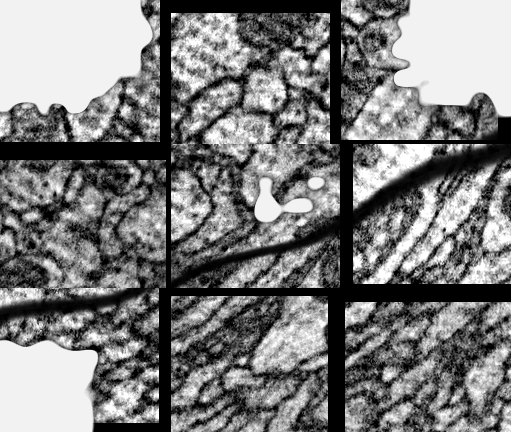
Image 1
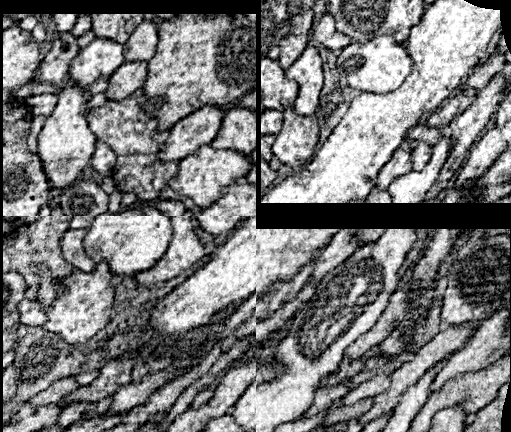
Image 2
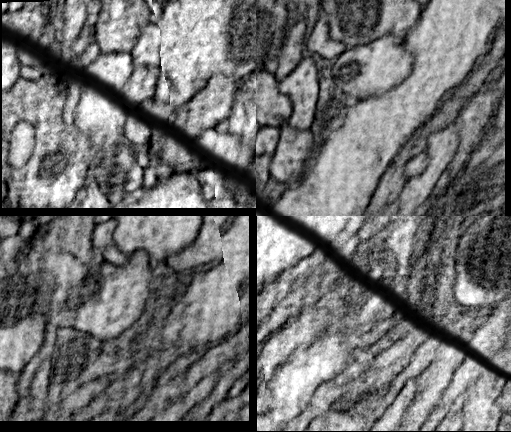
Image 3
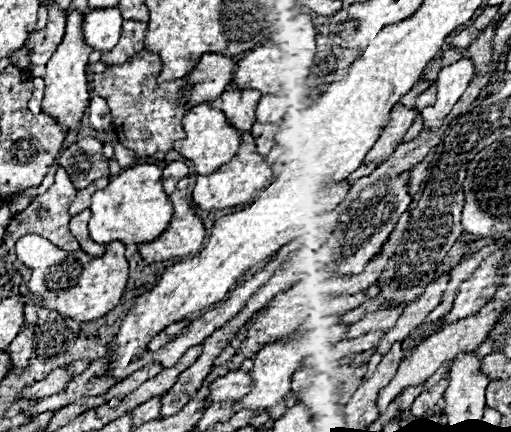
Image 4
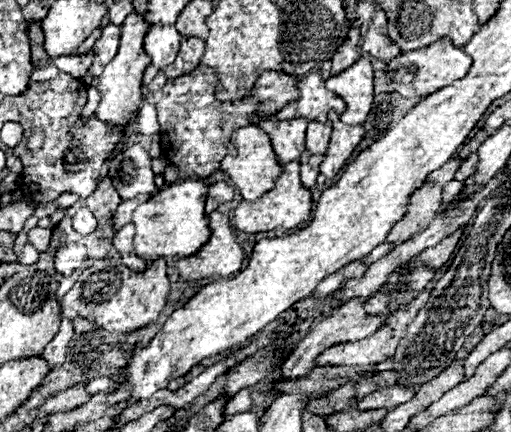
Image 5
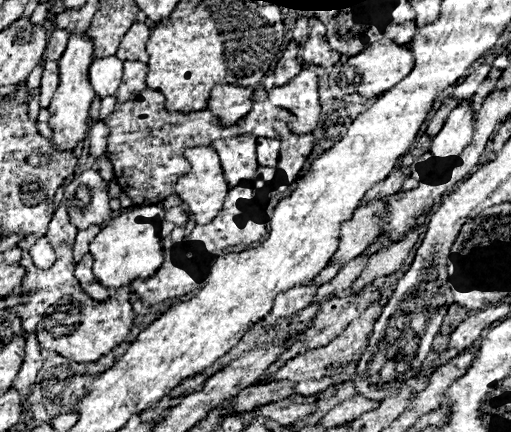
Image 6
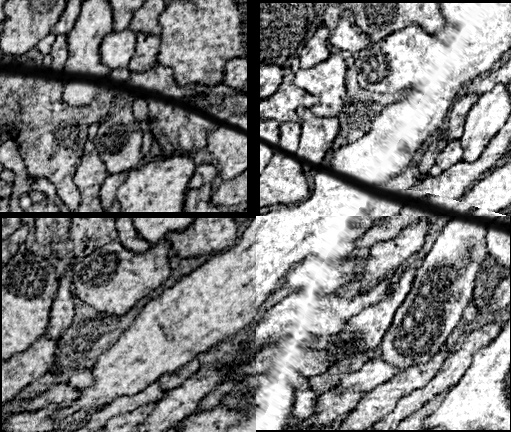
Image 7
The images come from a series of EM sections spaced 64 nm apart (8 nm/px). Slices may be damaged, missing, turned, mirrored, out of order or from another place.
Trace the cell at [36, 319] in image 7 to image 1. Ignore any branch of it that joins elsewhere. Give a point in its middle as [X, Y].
[7, 289]

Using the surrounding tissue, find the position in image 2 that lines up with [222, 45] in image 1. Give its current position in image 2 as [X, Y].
[196, 84]

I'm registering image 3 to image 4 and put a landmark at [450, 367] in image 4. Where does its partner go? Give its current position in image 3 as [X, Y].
[461, 410]

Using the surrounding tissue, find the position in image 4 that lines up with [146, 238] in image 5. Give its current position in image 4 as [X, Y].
[104, 223]

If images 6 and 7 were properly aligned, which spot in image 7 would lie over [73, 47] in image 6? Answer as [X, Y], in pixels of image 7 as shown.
[86, 18]

